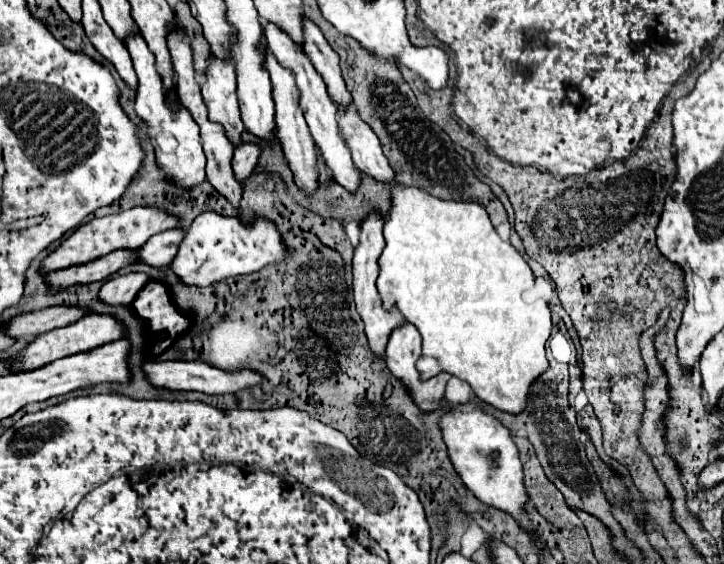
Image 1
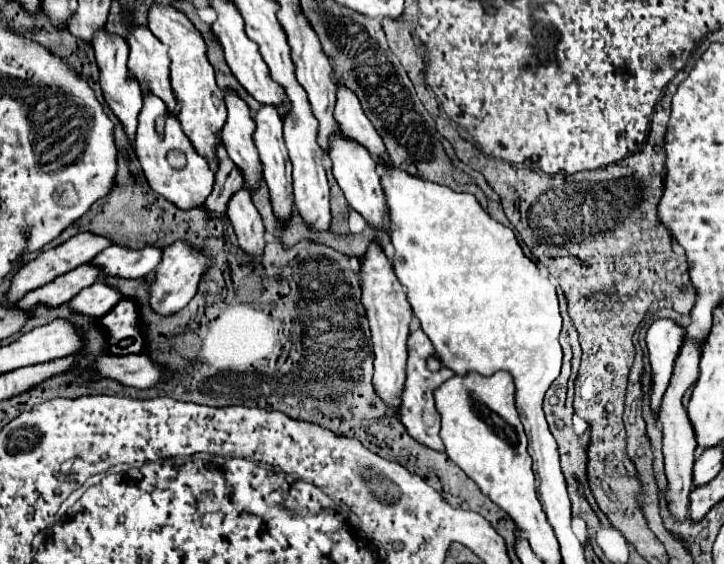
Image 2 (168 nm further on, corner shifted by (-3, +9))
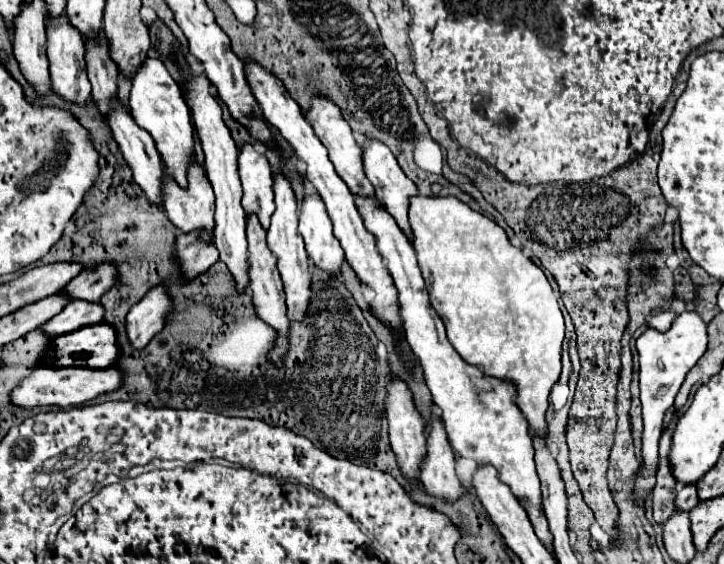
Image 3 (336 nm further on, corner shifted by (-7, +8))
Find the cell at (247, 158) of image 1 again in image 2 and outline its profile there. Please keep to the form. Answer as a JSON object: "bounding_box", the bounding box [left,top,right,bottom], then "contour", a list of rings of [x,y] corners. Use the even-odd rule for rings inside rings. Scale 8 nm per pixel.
{"bounding_box":[206,155,242,213],"contour":[[[228,155],[220,157],[220,167],[216,171],[216,183],[214,183],[214,191],[210,193],[210,197],[206,199],[206,207],[210,209],[210,213],[226,213],[226,201],[234,195],[234,191],[238,191],[242,187],[242,169],[238,173],[238,167],[230,161]]]}

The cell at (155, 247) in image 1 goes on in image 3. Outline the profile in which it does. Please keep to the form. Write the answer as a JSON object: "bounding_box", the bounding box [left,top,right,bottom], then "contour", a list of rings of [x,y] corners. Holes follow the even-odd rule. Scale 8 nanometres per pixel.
{"bounding_box":[60,266,114,302],"contour":[[[102,266],[102,270],[98,270],[98,274],[78,274],[76,278],[72,278],[62,290],[60,294],[68,296],[70,300],[84,300],[84,302],[98,302],[100,296],[110,290],[110,282],[114,282],[114,278],[110,278],[110,266]]]}

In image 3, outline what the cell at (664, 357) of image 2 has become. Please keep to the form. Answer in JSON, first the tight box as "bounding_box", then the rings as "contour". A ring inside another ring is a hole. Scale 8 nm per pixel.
{"bounding_box":[632,312,706,506],"contour":[[[682,312],[668,332],[646,330],[636,340],[636,350],[640,358],[640,400],[642,400],[642,416],[644,416],[644,432],[642,432],[642,454],[640,468],[634,478],[632,498],[636,506],[644,506],[656,484],[658,470],[658,440],[662,434],[662,418],[666,410],[674,404],[674,398],[686,378],[686,374],[694,368],[694,364],[706,352],[706,324],[696,312]]]}

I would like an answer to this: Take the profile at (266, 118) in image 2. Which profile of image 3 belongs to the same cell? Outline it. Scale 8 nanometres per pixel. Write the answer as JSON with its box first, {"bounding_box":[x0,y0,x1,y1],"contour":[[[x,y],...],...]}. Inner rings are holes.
{"bounding_box":[268,174,312,322],"contour":[[[282,174],[274,176],[274,202],[276,202],[276,212],[272,214],[272,224],[268,230],[268,248],[276,256],[278,262],[278,272],[284,280],[284,290],[286,290],[286,316],[290,322],[302,322],[306,318],[310,298],[312,298],[312,274],[308,266],[308,256],[304,250],[302,236],[298,234],[298,210],[296,210],[296,198],[290,188],[290,180],[286,180]]]}

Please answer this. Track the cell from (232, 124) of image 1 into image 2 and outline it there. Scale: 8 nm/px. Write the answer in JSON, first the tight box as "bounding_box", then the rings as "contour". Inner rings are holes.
{"bounding_box":[222,89,260,189],"contour":[[[234,89],[224,91],[224,101],[228,109],[226,123],[222,127],[222,145],[226,147],[230,159],[242,169],[244,173],[244,187],[254,189],[260,181],[260,159],[258,149],[254,145],[254,121],[250,117],[250,109],[244,99]]]}

